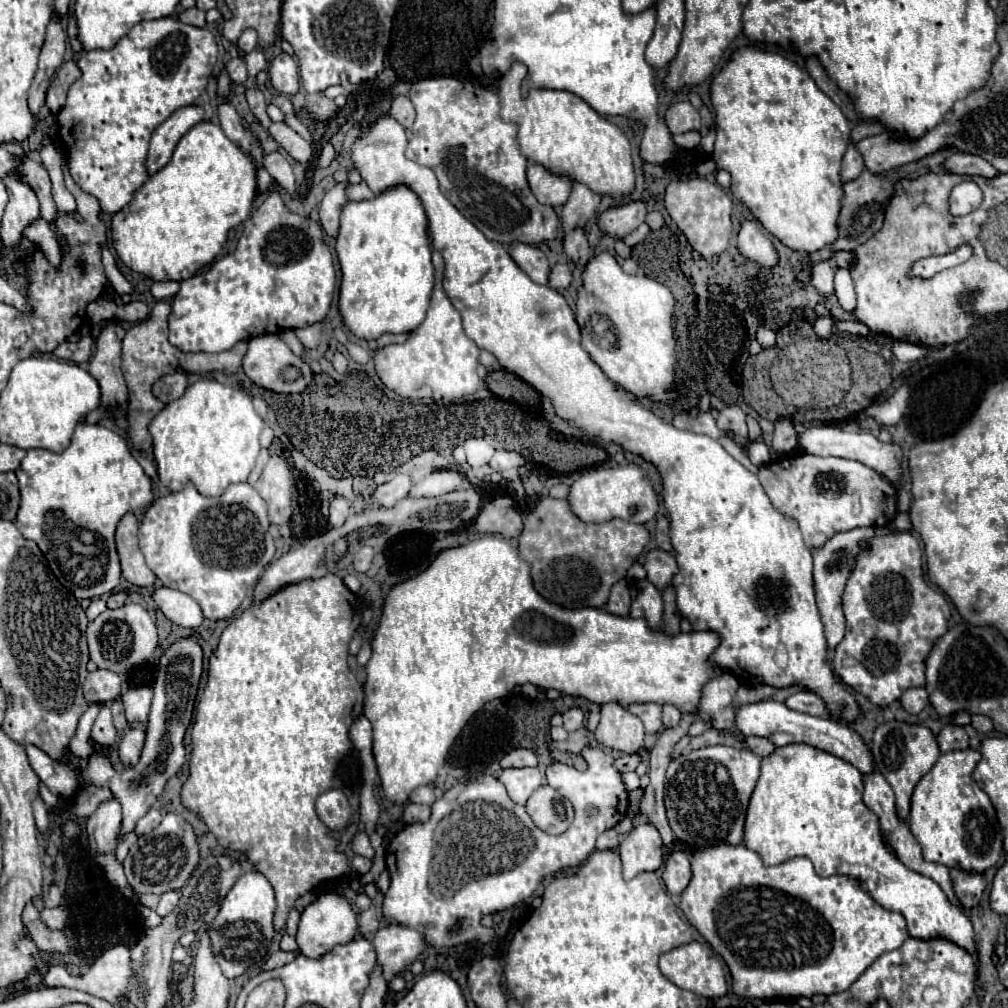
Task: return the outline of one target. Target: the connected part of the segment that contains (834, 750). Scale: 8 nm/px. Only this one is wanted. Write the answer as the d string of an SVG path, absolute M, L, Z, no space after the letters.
M759 701L759 703L743 705L735 711L735 715L737 715L739 731L747 737L749 735L767 737L775 747L783 747L783 745L789 745L789 743L795 743L795 741L807 743L807 745L813 745L817 749L823 749L823 751L827 751L835 757L849 761L861 773L873 771L873 767L875 767L873 757L871 757L867 745L863 743L861 735L853 735L853 731L849 731L849 727L841 727L839 723L835 723L831 719L821 719L821 717L813 717L813 715L793 711L785 703L779 703L779 701Z

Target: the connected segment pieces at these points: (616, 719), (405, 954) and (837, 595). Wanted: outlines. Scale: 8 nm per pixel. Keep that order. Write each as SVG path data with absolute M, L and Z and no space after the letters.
M607 703L601 707L601 721L593 735L603 747L633 755L643 749L645 729L641 719L629 715L625 707L617 703Z
M387 925L379 929L373 937L373 945L377 951L377 965L381 967L387 983L403 973L407 965L411 965L425 951L421 933L401 925Z
M859 527L859 529L835 533L821 547L811 549L811 555L813 555L815 599L817 599L817 609L819 609L819 615L821 615L821 621L823 621L823 633L825 633L825 639L827 639L827 647L829 649L835 649L837 643L845 635L845 617L843 617L843 609L841 609L841 595L843 595L845 583L847 583L851 571L855 569L857 555L863 549L869 549L871 547L871 539L873 537L875 537L873 527Z

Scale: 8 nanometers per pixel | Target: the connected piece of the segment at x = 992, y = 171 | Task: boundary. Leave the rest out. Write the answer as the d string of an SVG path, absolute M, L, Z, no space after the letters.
M957 153L945 161L945 167L957 175L981 175L981 177L995 177L999 171L983 157Z

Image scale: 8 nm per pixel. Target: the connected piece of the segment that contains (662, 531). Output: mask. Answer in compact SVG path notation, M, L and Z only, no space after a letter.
M659 517L657 525L655 525L655 541L657 547L665 549L665 551L673 551L671 541L669 541L669 519L667 517Z

